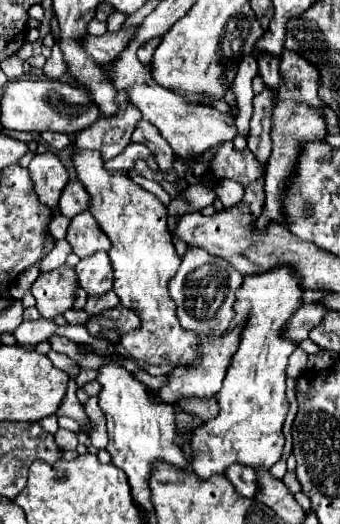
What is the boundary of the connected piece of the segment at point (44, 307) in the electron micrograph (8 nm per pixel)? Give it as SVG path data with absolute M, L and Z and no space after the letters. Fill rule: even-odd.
M61 266L53 272L41 274L35 280L31 294L37 300L35 308L39 310L39 314L47 320L53 320L55 316L61 316L73 308L77 290L79 280L75 278L75 270L69 266Z

